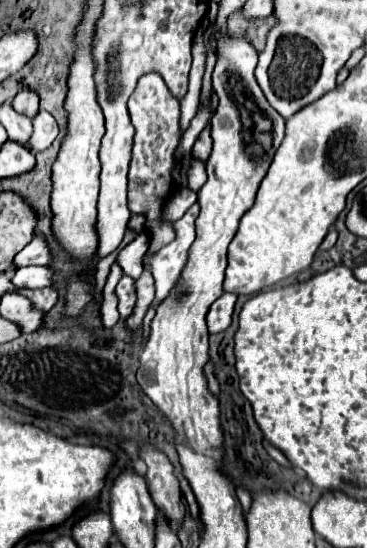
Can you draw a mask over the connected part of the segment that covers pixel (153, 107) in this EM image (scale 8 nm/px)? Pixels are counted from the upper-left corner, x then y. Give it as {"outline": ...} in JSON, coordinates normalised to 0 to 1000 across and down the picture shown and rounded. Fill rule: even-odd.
{"outline":[[[398,135],[376,146],[376,157],[365,172],[349,182],[349,201],[360,226],[371,234],[371,259],[365,259],[365,281],[354,296],[354,350],[349,350],[349,380],[360,391],[398,391],[398,416],[409,423],[409,453],[403,460],[425,460],[452,442],[474,438],[469,409],[431,405],[431,394],[441,387],[441,372],[452,361],[480,347],[469,328],[469,303],[474,303],[474,274],[490,255],[490,193],[485,182],[458,168],[447,146],[436,135]]]}

